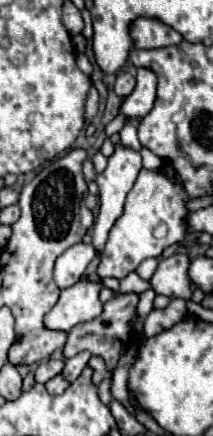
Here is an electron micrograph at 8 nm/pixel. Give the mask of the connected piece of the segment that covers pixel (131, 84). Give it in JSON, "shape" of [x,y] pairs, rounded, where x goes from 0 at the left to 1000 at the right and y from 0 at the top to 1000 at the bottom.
{"shape":[[[606,165],[549,170],[549,183],[540,183],[540,216],[549,220],[587,225],[624,211],[624,202],[634,202],[634,174],[615,174]]]}

